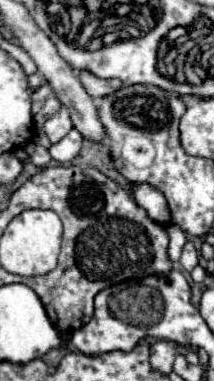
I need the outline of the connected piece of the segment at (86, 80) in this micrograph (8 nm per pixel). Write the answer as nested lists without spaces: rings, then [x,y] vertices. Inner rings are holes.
[[[80,71],[80,81],[92,97],[106,97],[106,95],[116,93],[122,87],[122,83],[118,79],[98,79],[86,71]]]

